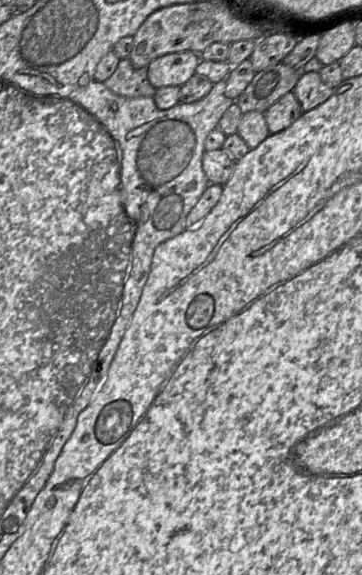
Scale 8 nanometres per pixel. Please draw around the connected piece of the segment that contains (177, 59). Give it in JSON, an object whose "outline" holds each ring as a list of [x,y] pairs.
{"outline":[[[182,51],[169,53],[154,59],[147,66],[149,83],[155,88],[181,87],[194,74],[199,65],[201,53]]]}

